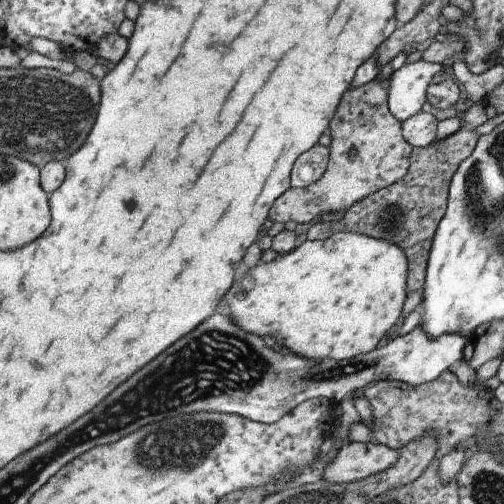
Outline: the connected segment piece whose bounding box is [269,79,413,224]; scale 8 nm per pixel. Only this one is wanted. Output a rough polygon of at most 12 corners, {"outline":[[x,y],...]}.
{"outline":[[388,79],[341,96],[325,170],[273,222],[347,209],[404,176],[413,146]]}

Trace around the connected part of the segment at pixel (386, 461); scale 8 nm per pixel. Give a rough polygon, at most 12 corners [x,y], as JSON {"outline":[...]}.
{"outline":[[348,442],[323,468],[321,481],[350,482],[390,467],[398,450]]}

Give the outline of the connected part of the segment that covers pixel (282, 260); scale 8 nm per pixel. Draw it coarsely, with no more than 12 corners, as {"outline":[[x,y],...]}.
{"outline":[[336,231],[221,296],[243,332],[312,361],[399,318],[395,240]]}

